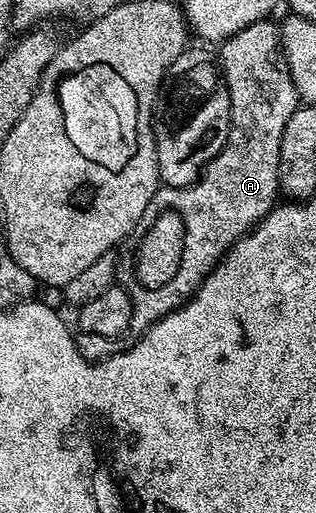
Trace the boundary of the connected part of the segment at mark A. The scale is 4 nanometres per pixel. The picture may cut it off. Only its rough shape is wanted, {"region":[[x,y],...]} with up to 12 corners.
{"region":[[279,25],[221,45],[230,133],[174,204],[181,308],[279,203],[280,138],[300,101]]}

